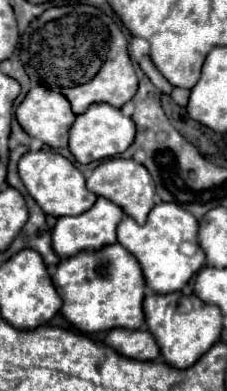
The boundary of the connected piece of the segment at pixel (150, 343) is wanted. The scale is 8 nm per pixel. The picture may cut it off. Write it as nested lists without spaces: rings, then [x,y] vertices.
[[[115,328],[107,334],[105,344],[111,346],[115,352],[135,360],[155,360],[161,354],[153,334],[147,328],[139,328],[139,330]]]

